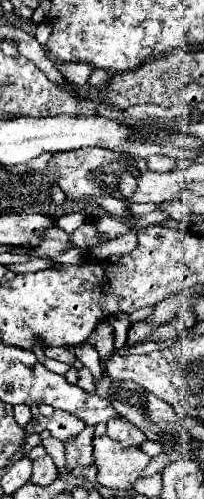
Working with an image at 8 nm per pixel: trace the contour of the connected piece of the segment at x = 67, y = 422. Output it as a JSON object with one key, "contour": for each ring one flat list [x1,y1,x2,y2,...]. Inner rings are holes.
{"contour":[[57,410,51,416,43,416,43,414,33,416,29,426,25,426,25,434,31,436,31,434,41,434,43,430,49,430,51,436,65,440,69,436,77,436,83,428,85,424,79,418,73,418,73,414,65,414]]}

